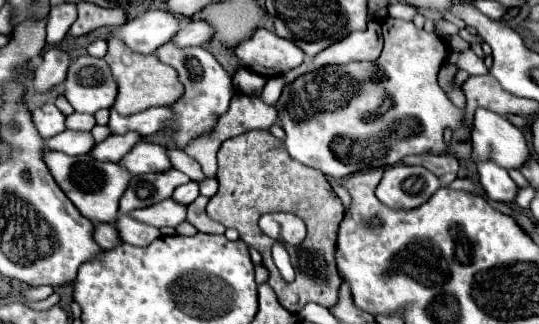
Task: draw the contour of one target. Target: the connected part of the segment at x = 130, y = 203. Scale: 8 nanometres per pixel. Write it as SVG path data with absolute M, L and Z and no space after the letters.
M175 168L167 172L157 172L157 174L153 172L153 174L133 176L119 200L119 212L129 214L131 210L153 206L165 198L171 198L173 190L187 182L189 182L189 176L185 176Z

